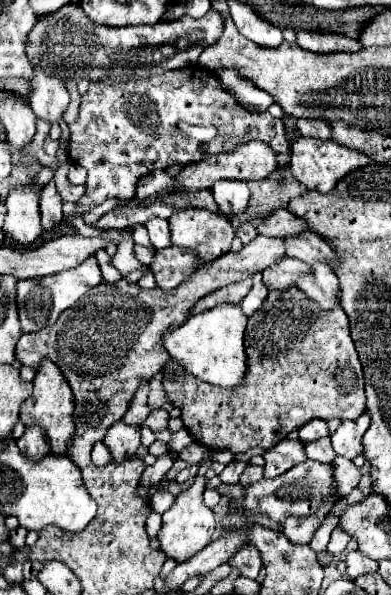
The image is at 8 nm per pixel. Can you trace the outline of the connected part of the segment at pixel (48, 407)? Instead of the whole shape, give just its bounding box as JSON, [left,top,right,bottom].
[21,358,73,454]

